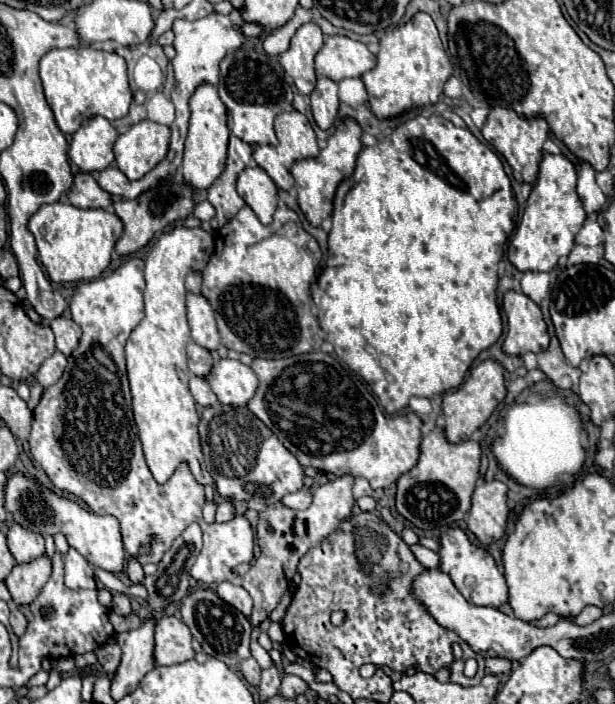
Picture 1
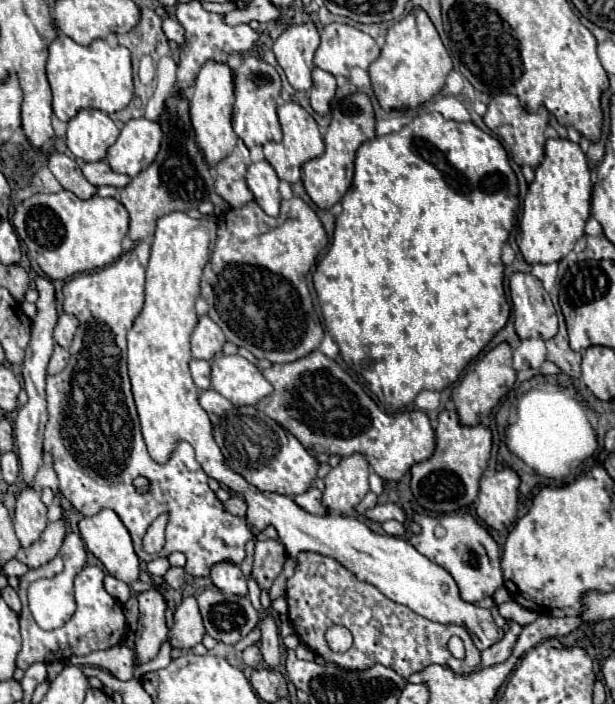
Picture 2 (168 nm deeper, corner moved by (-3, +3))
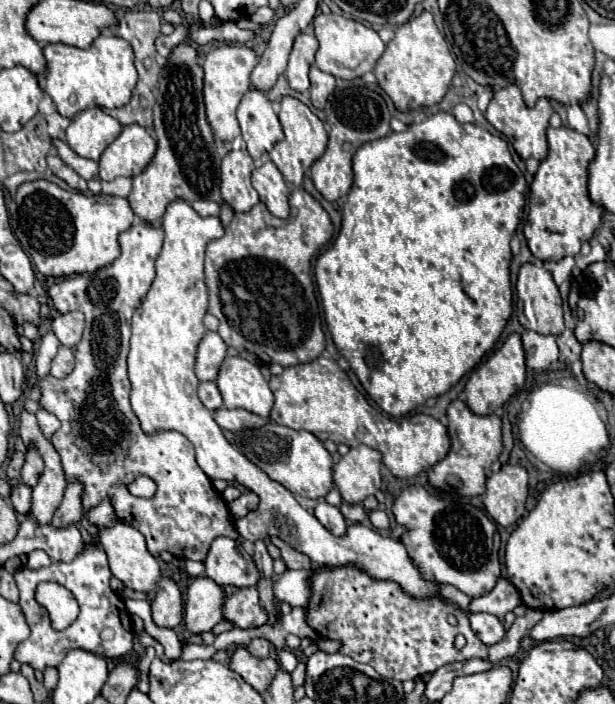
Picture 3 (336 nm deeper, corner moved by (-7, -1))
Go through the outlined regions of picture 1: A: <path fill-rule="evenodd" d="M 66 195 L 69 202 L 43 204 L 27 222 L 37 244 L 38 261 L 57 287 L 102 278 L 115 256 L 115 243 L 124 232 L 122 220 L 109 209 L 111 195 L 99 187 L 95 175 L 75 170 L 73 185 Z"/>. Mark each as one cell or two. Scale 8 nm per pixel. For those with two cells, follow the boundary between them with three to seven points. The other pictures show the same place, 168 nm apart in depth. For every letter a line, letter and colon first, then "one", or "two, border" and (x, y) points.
A: two, border (68, 202), (81, 208), (102, 207), (108, 209)

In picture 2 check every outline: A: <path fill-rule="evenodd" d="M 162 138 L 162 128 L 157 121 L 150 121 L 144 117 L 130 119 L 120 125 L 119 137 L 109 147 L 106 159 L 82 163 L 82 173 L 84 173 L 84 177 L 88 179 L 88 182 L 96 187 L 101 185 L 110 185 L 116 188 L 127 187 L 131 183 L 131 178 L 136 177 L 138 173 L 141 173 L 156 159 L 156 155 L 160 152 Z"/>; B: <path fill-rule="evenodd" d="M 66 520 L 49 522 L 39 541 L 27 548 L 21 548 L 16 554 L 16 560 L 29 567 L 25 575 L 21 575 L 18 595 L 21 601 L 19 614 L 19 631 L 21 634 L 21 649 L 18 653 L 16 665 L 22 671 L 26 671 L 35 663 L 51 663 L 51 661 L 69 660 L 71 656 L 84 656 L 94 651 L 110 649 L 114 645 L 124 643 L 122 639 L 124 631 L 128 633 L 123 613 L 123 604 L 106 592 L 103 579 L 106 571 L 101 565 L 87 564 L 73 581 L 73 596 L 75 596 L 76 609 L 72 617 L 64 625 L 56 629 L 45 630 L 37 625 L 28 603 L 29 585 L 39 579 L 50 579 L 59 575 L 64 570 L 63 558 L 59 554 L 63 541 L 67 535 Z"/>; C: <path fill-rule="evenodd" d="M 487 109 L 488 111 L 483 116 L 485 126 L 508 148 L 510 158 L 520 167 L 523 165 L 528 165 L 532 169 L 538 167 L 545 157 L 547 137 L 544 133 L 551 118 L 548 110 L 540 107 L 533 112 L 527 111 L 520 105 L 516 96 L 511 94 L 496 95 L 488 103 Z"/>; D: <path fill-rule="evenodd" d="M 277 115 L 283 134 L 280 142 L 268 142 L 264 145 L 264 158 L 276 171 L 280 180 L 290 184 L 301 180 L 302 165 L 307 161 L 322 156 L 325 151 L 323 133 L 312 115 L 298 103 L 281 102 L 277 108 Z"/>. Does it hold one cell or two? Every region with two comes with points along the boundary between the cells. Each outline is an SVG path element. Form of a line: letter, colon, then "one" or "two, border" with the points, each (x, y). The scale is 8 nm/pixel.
A: two, border (105, 159), (115, 172), (122, 172), (130, 178)
B: two, border (58, 554), (42, 566), (29, 570)
C: one
D: one

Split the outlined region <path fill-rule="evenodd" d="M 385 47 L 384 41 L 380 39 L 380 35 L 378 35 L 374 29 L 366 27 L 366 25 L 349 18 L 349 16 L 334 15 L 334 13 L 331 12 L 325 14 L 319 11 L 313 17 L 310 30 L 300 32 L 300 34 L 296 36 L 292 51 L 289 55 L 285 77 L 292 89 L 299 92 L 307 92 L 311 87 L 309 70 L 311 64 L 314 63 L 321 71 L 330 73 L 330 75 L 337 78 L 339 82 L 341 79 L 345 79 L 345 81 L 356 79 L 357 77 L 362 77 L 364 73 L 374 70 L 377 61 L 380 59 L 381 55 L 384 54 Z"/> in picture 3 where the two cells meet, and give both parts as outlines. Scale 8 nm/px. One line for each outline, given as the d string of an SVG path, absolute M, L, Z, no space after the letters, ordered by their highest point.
M319 11L315 14L310 31L313 32L319 43L314 64L321 71L330 73L334 78L337 78L339 82L341 79L347 81L362 77L364 73L374 70L386 47L374 29L366 27L349 16L334 15L331 12L325 14Z
M303 31L296 36L285 71L286 80L292 89L299 92L310 90L309 70L315 62L318 48L319 43L312 31Z

